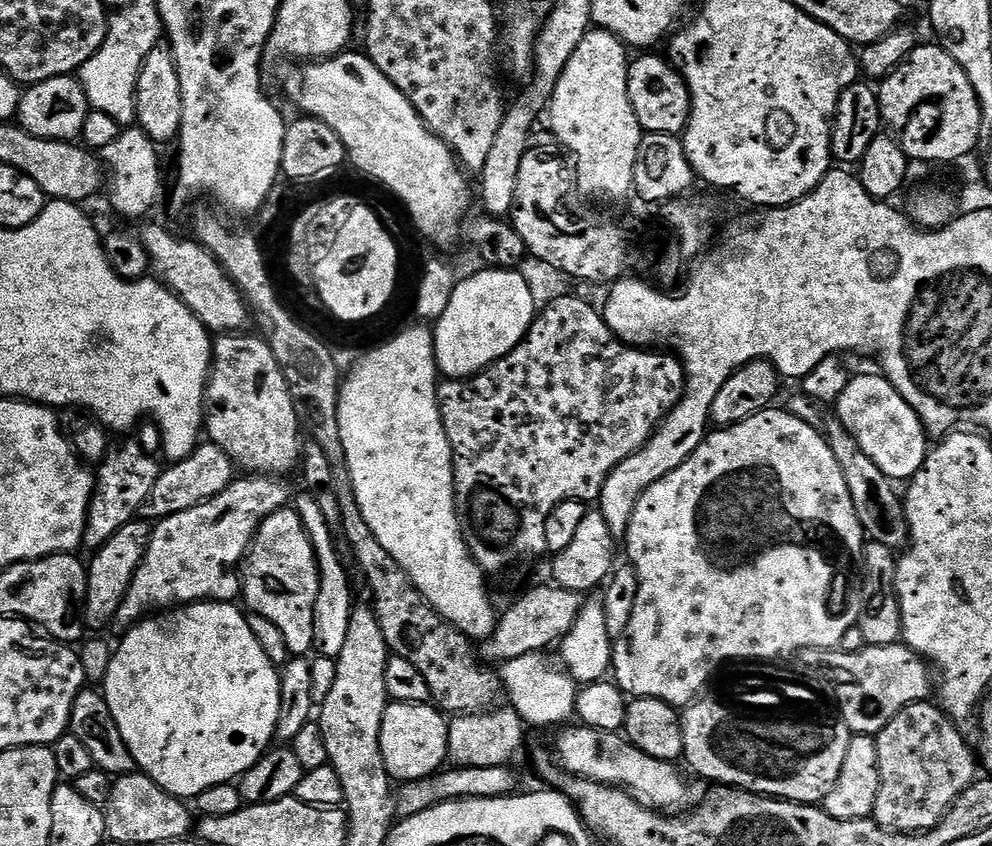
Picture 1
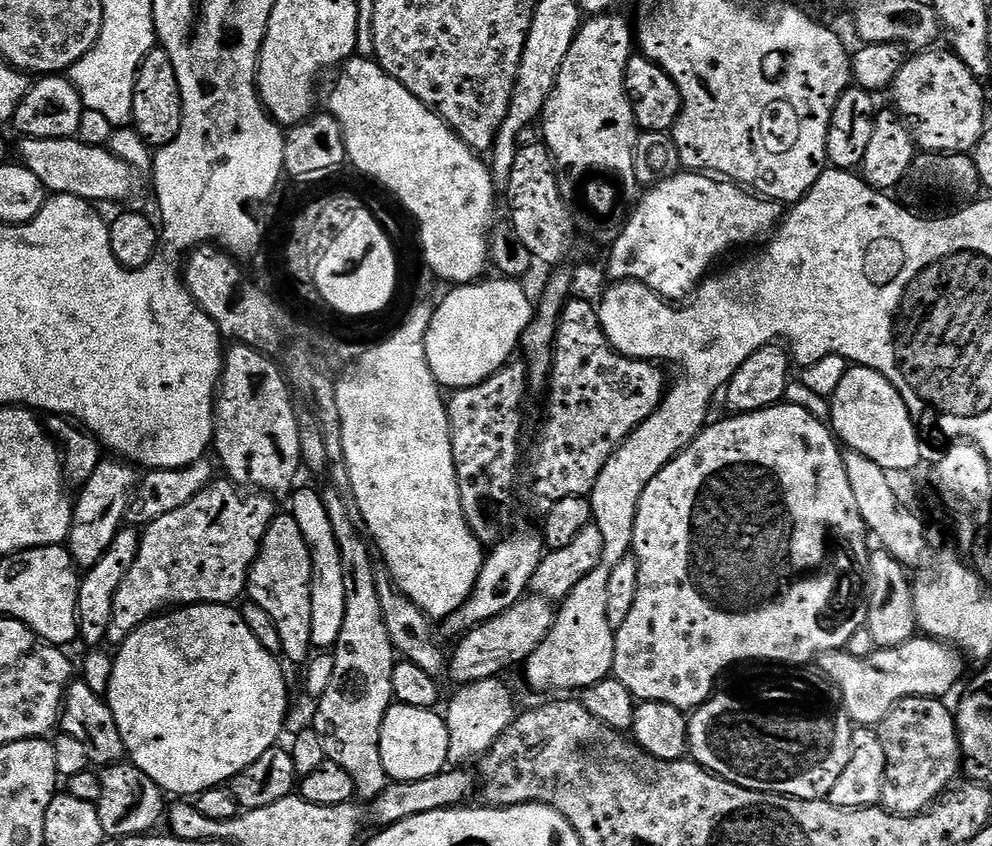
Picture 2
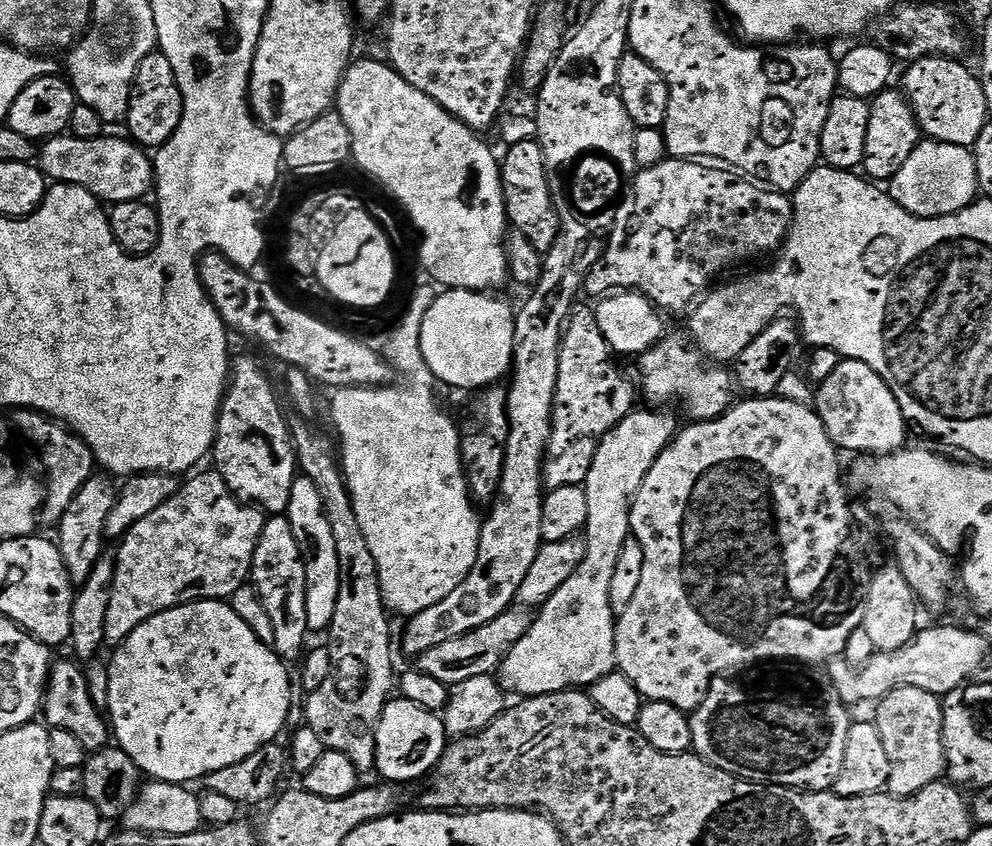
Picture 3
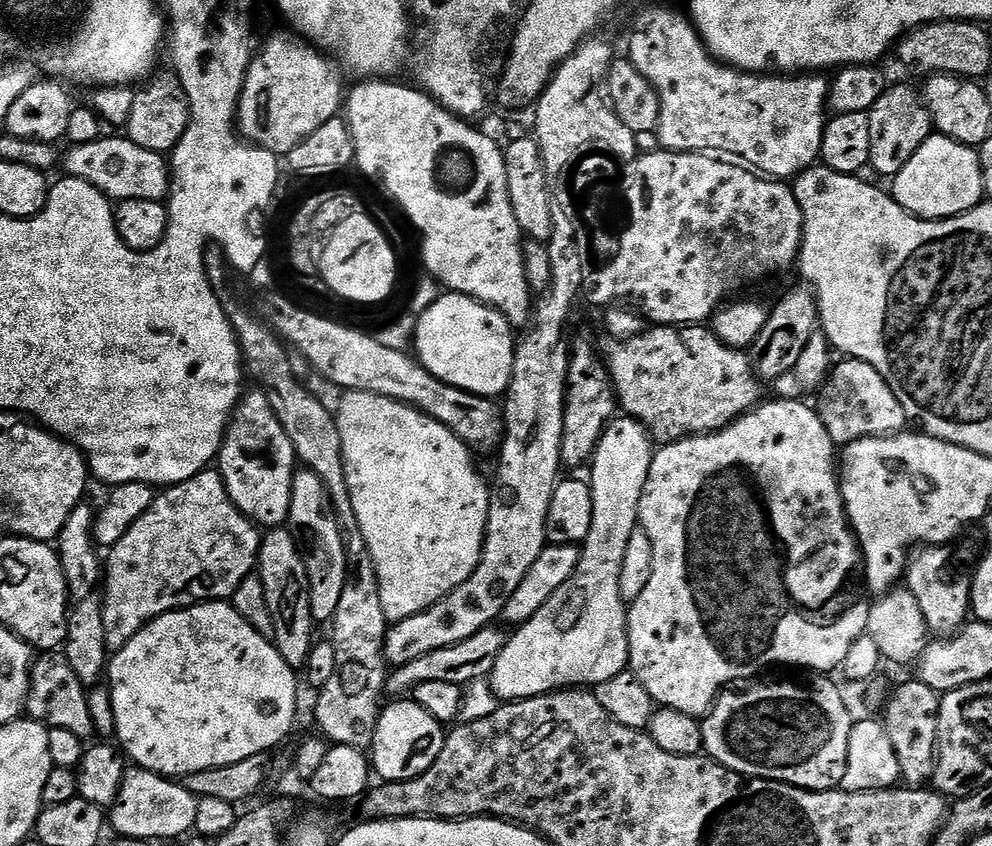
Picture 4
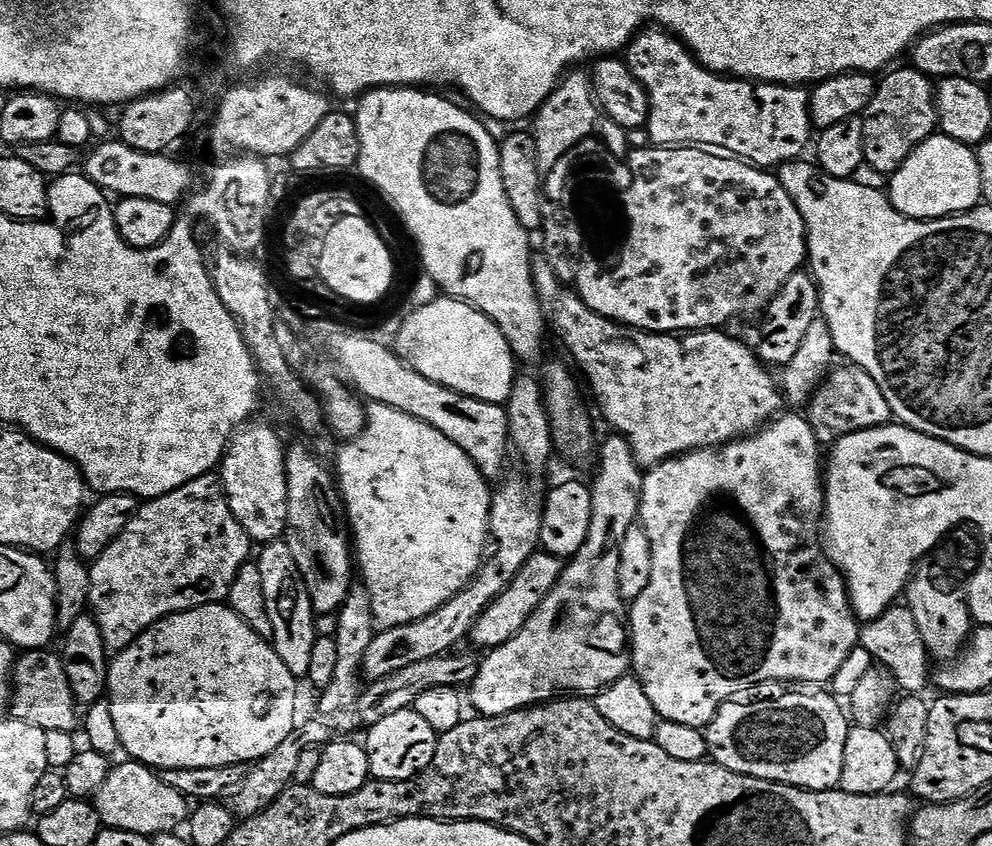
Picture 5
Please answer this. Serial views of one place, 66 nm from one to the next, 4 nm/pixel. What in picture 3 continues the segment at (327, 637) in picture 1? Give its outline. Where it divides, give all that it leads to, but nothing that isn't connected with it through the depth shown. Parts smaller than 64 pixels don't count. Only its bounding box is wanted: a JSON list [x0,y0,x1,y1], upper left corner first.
[286,475,340,633]

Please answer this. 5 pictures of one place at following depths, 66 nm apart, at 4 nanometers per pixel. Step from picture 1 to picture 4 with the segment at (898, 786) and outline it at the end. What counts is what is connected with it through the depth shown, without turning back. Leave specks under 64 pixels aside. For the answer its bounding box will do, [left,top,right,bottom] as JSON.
[882,678,941,786]

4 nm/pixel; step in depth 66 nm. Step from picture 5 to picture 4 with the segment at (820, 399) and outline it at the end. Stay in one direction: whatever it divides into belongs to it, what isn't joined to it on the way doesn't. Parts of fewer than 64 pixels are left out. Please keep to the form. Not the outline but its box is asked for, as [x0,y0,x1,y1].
[818,358,905,446]

